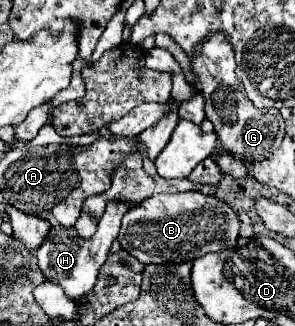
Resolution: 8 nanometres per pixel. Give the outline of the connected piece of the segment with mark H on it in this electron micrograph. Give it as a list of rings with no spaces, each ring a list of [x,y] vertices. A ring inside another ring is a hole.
[[[118,201],[118,203],[108,203],[106,211],[97,224],[97,230],[90,239],[82,239],[76,235],[74,227],[64,227],[60,223],[50,223],[50,231],[44,239],[44,243],[36,249],[38,255],[38,263],[40,269],[44,271],[44,275],[48,275],[48,279],[52,283],[58,283],[64,287],[66,295],[70,299],[78,299],[80,295],[88,293],[98,277],[98,271],[110,251],[112,241],[118,237],[120,231],[120,221],[124,217],[124,213],[132,207],[132,203],[126,201]]]

